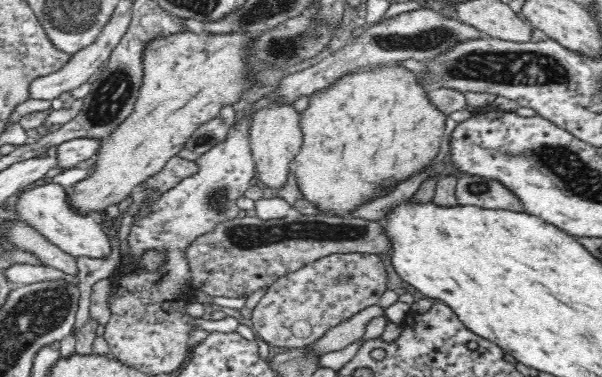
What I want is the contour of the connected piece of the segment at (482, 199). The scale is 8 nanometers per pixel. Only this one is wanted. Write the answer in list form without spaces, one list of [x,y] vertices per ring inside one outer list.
[[[465,173],[458,178],[455,194],[460,205],[524,212],[520,199],[500,181],[489,179],[489,177]]]

